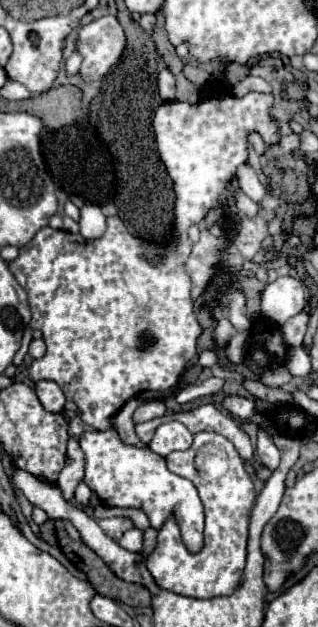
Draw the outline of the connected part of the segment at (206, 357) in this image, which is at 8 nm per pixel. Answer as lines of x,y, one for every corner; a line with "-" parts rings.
206,349
206,351
202,351
202,353
200,353
198,365
202,365
202,367
212,367
212,365
216,365
218,361
220,361
218,351
216,351
216,349

